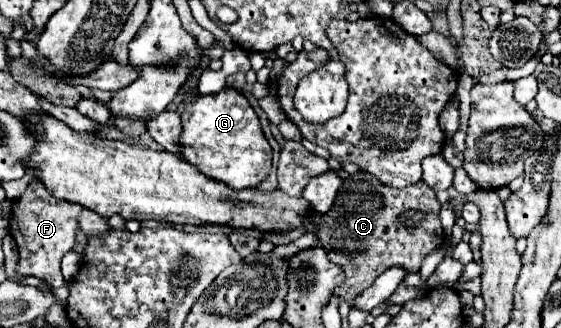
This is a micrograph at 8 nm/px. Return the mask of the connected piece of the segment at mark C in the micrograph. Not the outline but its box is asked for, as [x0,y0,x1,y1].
[319,172,445,304]

